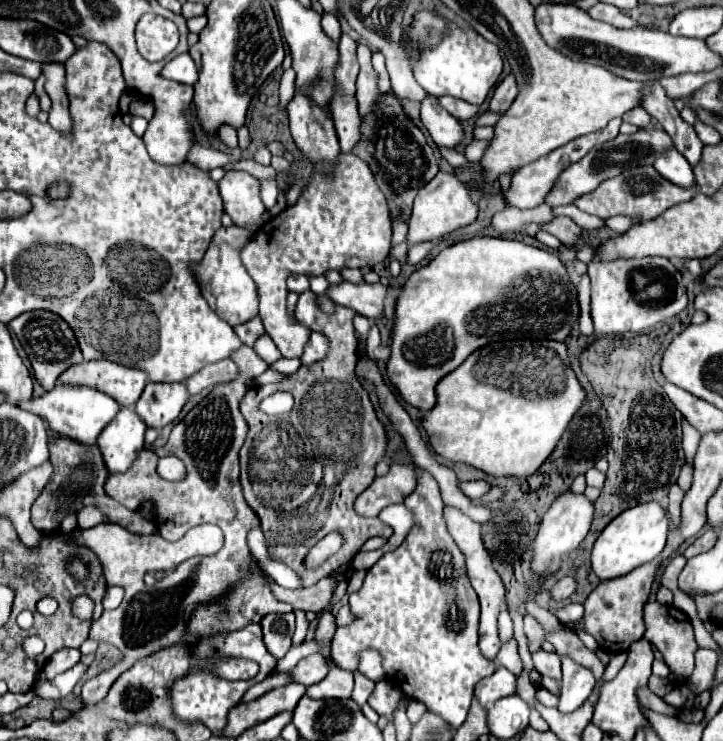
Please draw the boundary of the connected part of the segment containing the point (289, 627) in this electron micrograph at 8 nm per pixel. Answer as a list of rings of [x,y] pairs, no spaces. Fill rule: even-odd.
[[[266,614],[260,622],[264,630],[264,646],[268,652],[280,660],[292,646],[294,634],[294,614]]]

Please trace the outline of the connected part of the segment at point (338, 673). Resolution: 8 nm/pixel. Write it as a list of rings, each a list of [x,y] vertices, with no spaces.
[[[334,666],[320,684],[308,686],[308,694],[312,694],[312,698],[350,698],[352,688],[354,676]]]

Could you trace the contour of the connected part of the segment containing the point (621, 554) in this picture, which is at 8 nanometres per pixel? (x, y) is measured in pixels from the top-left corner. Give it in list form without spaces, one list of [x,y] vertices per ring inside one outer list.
[[[646,502],[624,510],[598,536],[592,548],[592,570],[600,580],[612,580],[660,556],[670,530],[668,510],[660,502]]]

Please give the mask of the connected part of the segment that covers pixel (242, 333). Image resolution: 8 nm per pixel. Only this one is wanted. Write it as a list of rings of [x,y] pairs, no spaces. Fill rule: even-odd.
[[[256,316],[252,322],[246,322],[246,324],[240,324],[240,326],[234,326],[234,332],[238,334],[238,338],[240,338],[246,346],[254,346],[256,340],[264,334],[264,326],[262,326],[260,318]]]

